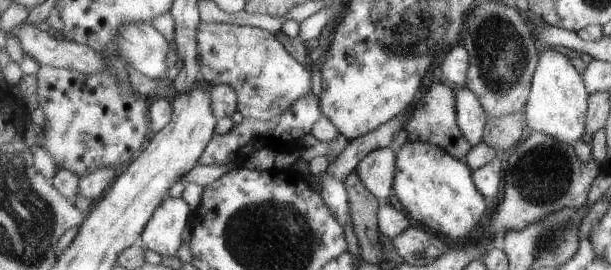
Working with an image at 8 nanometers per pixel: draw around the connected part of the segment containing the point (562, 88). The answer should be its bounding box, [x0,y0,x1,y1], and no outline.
[523,50,591,147]

